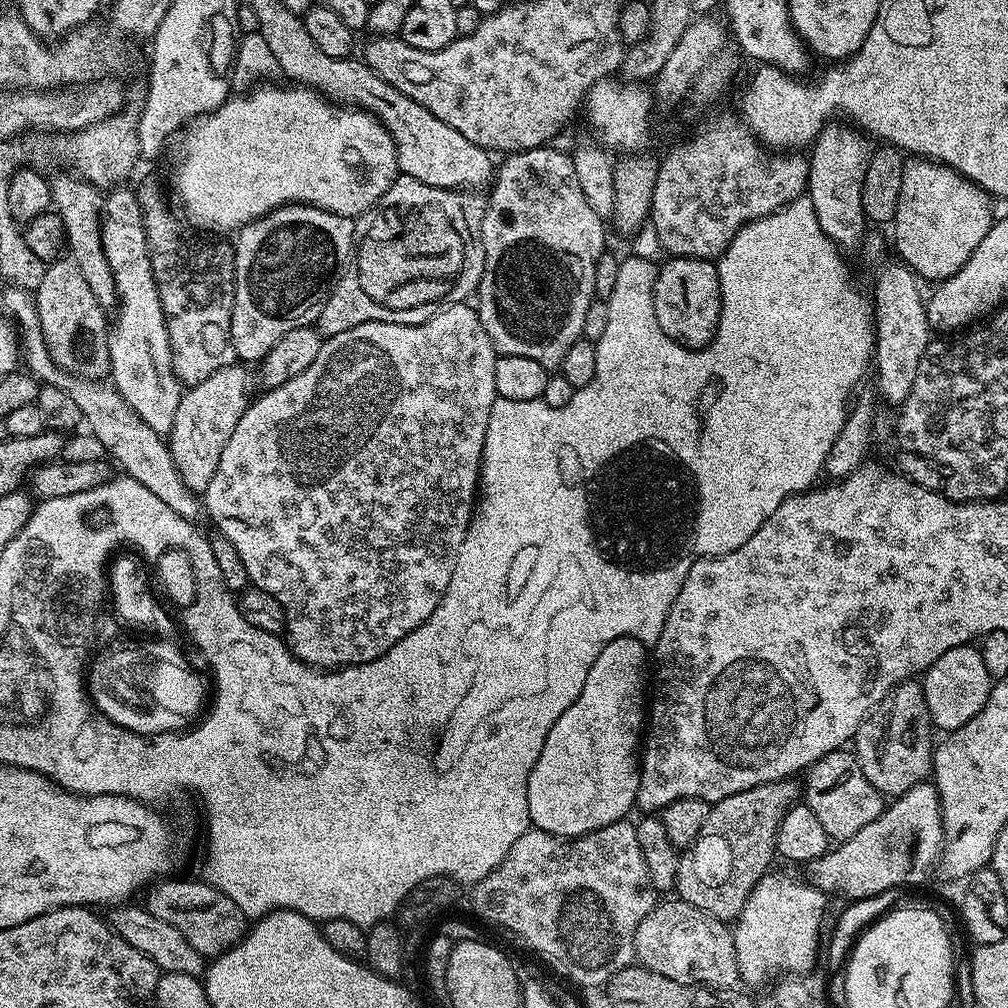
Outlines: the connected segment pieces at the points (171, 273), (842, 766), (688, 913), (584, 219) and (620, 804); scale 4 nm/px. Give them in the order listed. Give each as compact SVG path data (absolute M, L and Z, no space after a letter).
M144 184L138 188L138 199L150 266L170 338L172 369L181 385L206 382L210 374L237 363L232 345L232 299L236 293L236 254L233 245L229 241L227 244L224 238L199 240L196 236L187 236L181 217L176 217L168 209L156 184Z
M841 750L826 754L807 769L804 778L803 803L814 810L818 822L822 822L822 827L826 829L829 841L839 842L854 838L854 834L858 834L862 826L870 826L870 822L882 815L886 807L885 797L868 781L866 774L862 774L862 766L858 766L851 751Z
M670 899L668 902L661 901L635 931L635 952L639 965L680 985L733 989L739 983L739 974L731 927L685 900Z
M552 147L531 148L525 152L505 155L504 165L501 168L499 165L495 169L494 183L490 188L492 193L487 193L486 196L480 231L484 247L484 273L478 289L478 297L480 296L478 311L482 326L486 334L490 334L490 342L495 346L499 355L518 354L518 358L534 358L534 362L538 362L543 368L556 370L559 369L562 358L566 358L566 350L570 350L570 346L574 346L574 342L584 335L582 326L586 322L586 310L590 310L592 301L597 299L594 290L594 266L598 266L598 258L606 250L606 244L604 244L605 221L598 214L594 214L590 202L586 202L586 194L582 194L582 186L578 183L578 173L574 170L571 155L567 151L559 152L558 149Z
M623 636L614 638L594 658L582 694L550 726L538 762L530 770L528 809L532 827L551 836L574 840L625 819L628 811L636 808L642 729L646 724L644 659L647 656L649 659L650 652L645 644Z

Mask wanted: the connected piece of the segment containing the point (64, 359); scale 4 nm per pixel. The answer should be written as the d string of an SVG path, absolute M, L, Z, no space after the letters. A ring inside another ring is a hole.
M61 255L45 267L42 281L34 289L32 297L42 326L43 341L55 364L84 379L105 377L109 373L107 313L94 298L82 270L71 255Z

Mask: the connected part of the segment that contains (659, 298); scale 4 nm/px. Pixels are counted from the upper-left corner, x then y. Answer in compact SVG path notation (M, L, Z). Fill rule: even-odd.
M677 256L667 261L669 264L656 273L654 286L654 314L658 318L658 326L674 342L684 348L699 350L716 337L720 321L720 274L717 265L710 260L695 260L685 256Z

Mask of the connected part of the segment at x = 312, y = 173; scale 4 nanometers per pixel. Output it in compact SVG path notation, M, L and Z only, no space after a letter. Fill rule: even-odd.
M268 82L263 86L253 87L243 94L233 95L224 101L224 104L216 112L211 112L205 116L200 116L193 120L179 133L180 153L176 156L176 161L172 164L172 192L176 195L178 203L184 207L183 215L188 215L189 225L197 224L200 228L209 228L212 234L235 233L252 220L257 220L259 216L264 216L268 212L273 212L276 208L281 208L283 204L309 204L315 208L325 208L339 216L355 218L360 216L368 208L373 208L386 194L386 190L396 181L397 173L394 171L394 157L396 154L396 143L390 141L384 144L380 140L380 131L384 129L380 121L370 112L365 112L363 108L353 108L337 104L328 99L327 96L320 95L313 88L303 86L288 86L292 88L279 88L278 85Z

